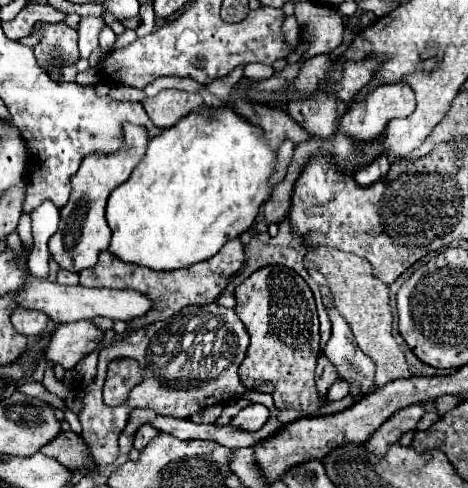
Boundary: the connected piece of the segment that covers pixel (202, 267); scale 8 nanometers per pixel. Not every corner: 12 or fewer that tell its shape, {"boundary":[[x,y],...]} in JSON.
{"boundary":[[241,240],[173,272],[125,264],[105,250],[83,286],[133,288],[155,302],[133,328],[215,302],[241,270]]}

